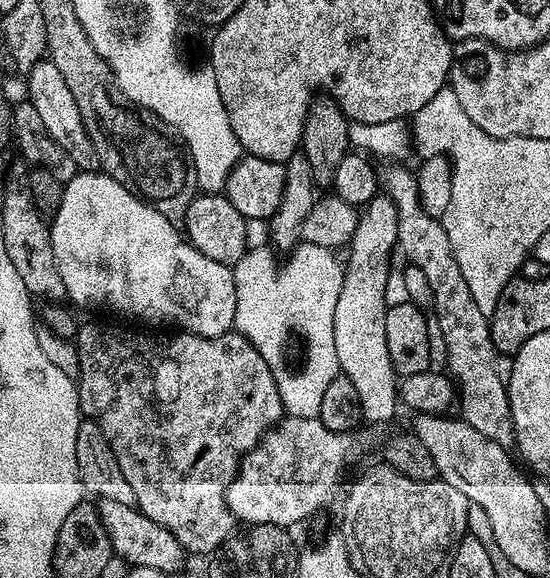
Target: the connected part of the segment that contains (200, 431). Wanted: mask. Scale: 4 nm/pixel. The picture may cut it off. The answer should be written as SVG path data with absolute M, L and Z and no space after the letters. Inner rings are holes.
M83 323L73 338L73 344L81 358L77 384L82 416L105 431L109 447L115 445L113 455L117 455L121 472L129 487L133 487L135 505L151 497L155 506L151 509L147 509L147 505L139 508L146 517L172 533L188 554L214 554L237 529L234 515L227 510L227 488L239 471L240 461L266 435L267 430L274 429L285 416L269 363L265 363L257 347L234 331L220 337L199 337L179 331L171 341L155 341L143 331L134 333L131 329L106 329L103 325ZM151 367L159 369L157 375L161 373L161 381L157 379L155 383L157 387L151 387ZM183 385L191 387L191 407L181 407L183 403L179 403L179 409L169 409L169 423L157 425L157 421L151 421L151 393L157 395L157 405L161 405L161 399L179 399L179 393L187 389ZM179 489L183 492L183 505L177 506L175 513L171 509L163 509L160 503L177 500Z

